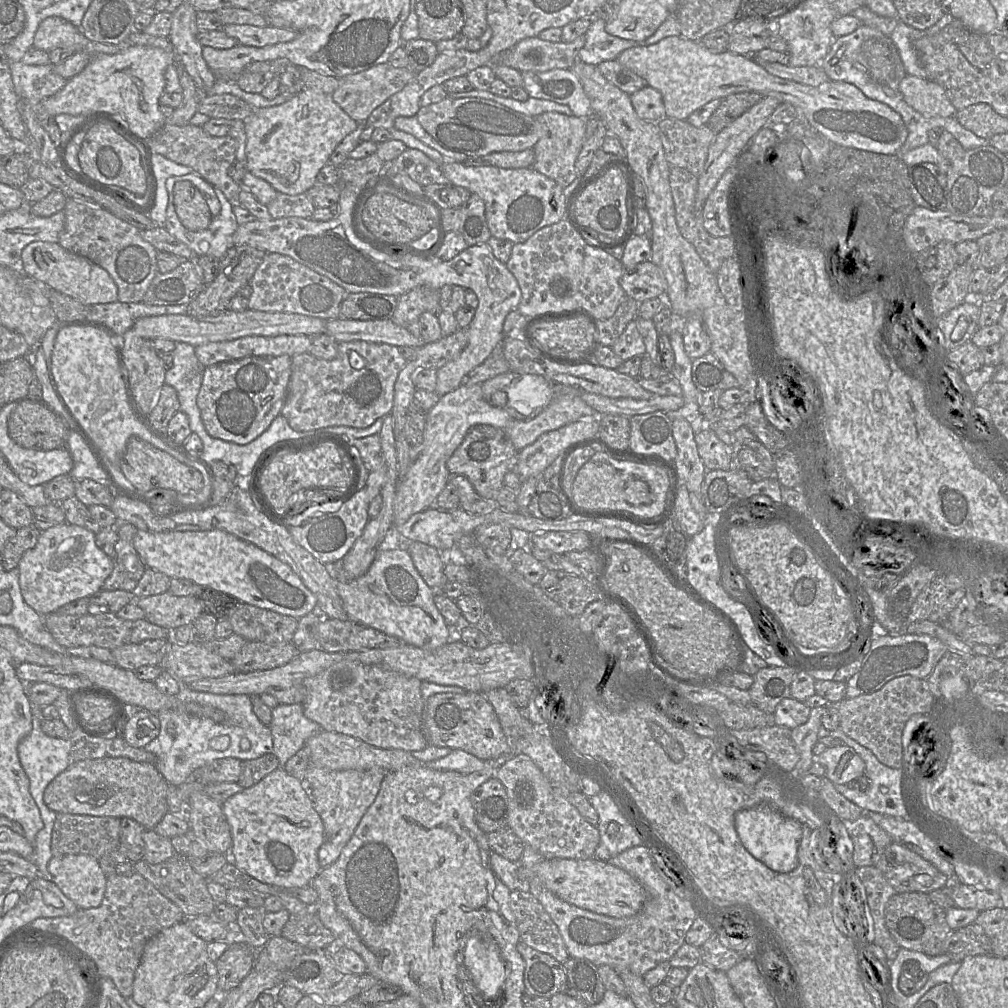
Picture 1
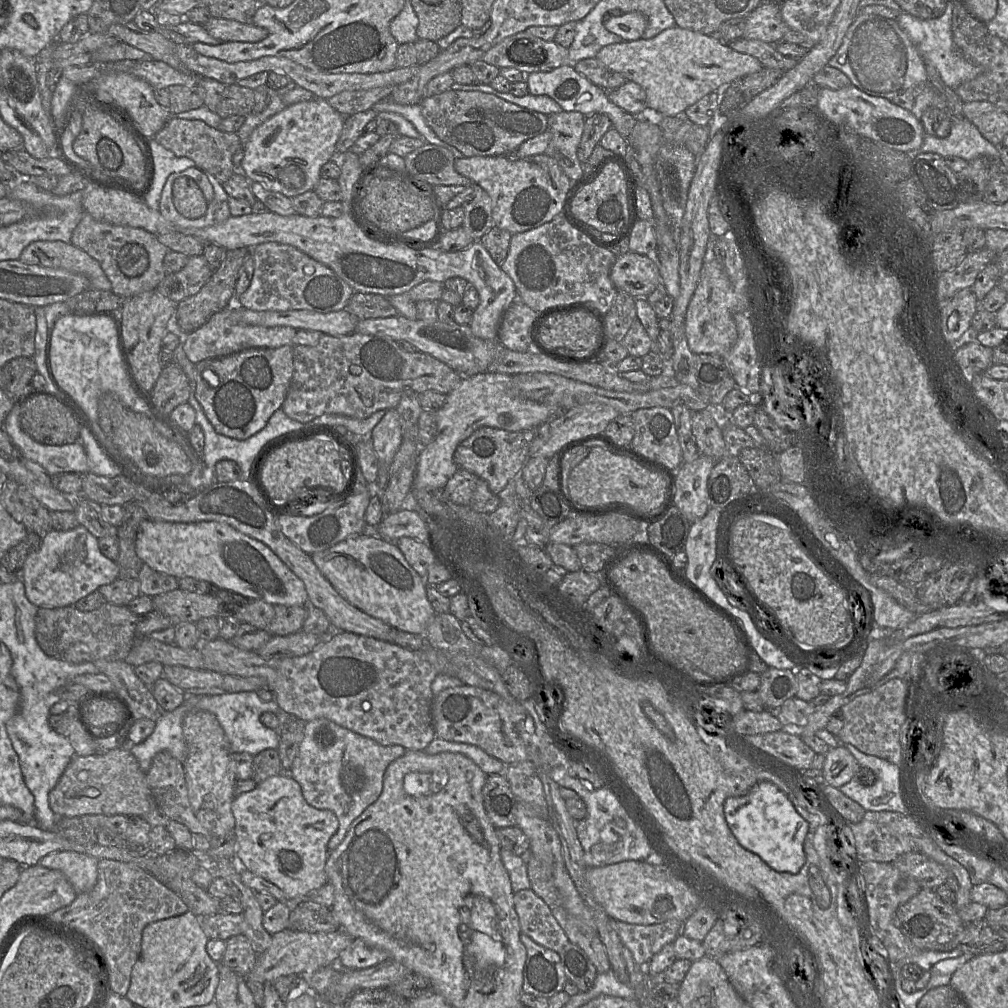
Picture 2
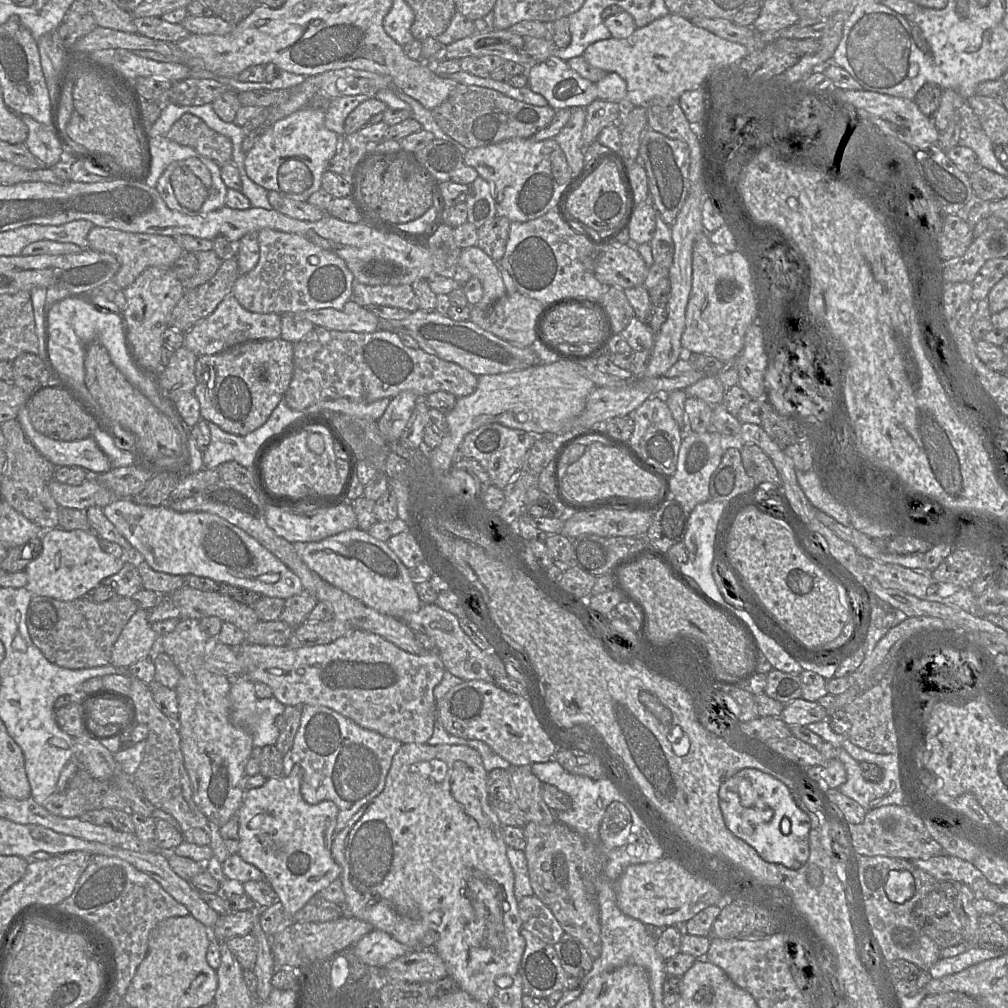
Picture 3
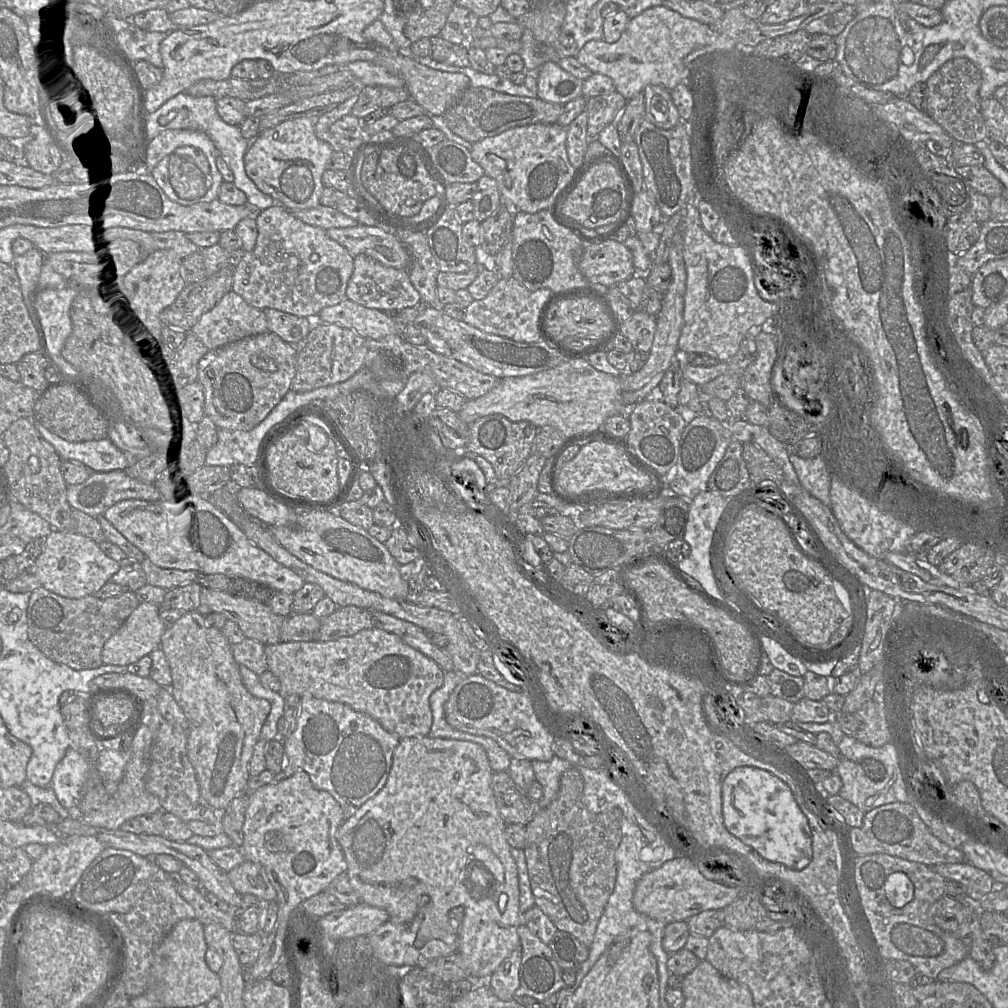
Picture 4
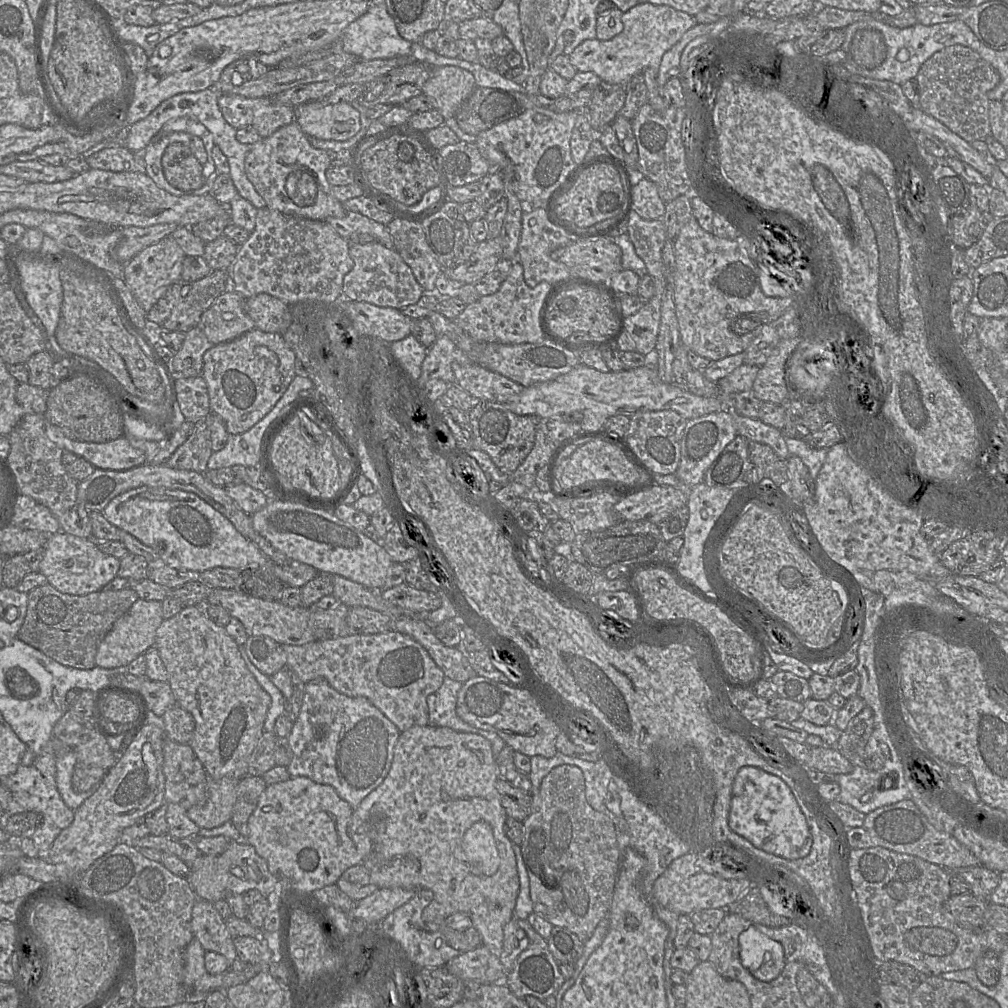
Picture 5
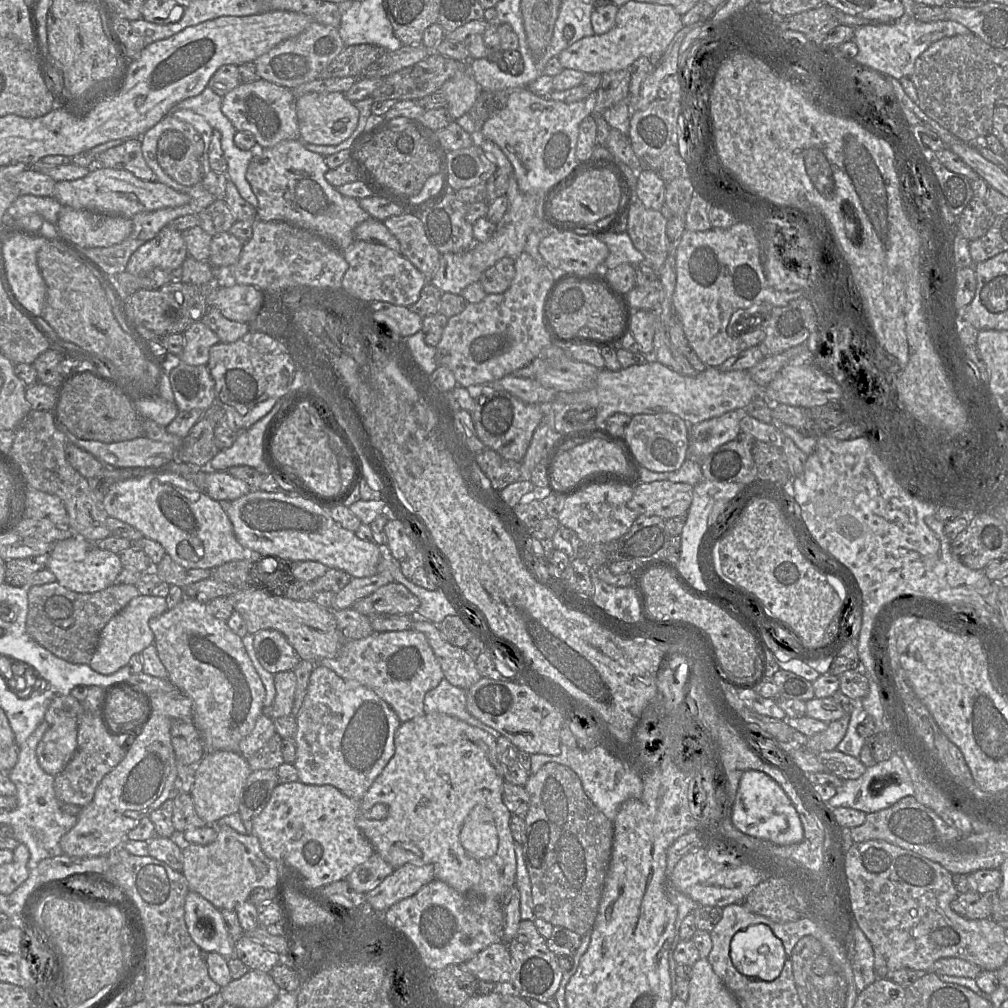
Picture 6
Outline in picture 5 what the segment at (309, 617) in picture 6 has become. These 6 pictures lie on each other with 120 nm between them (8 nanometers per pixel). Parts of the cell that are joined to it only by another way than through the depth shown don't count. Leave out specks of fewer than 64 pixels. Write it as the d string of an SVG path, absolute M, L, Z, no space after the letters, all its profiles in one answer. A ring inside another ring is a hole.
M213 589L206 604L225 608L243 624L248 637L266 636L281 645L304 645L315 640L309 628L310 608L289 607L279 600L263 600L233 589Z

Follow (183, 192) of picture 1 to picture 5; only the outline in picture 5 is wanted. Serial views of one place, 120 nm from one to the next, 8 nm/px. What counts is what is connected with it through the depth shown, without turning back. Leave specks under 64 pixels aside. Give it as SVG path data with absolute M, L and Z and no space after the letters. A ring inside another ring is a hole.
M182 143L170 144L162 156L162 168L166 180L182 191L194 191L203 184L203 165L191 149Z

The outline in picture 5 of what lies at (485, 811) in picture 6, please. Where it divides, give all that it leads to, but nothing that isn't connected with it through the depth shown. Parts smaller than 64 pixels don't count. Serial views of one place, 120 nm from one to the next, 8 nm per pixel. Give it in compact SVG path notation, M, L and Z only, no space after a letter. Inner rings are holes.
M481 820L468 828L463 836L462 848L469 861L484 875L492 876L497 872L500 857L488 822Z

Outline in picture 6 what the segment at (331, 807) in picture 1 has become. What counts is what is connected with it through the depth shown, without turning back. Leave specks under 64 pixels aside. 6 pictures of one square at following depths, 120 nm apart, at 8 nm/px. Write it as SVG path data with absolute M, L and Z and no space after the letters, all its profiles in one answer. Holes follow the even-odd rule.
M316 665L307 694L296 717L296 759L299 781L332 785L361 801L395 754L395 734L401 721L394 710L371 689L349 682L331 669Z

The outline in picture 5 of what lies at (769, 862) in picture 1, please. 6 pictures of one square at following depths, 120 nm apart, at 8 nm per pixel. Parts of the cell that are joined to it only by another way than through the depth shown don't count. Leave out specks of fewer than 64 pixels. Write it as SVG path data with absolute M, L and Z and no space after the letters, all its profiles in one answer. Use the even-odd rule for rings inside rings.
M742 767L734 779L729 826L755 847L785 859L804 858L812 848L812 834L805 815L789 786L757 767Z

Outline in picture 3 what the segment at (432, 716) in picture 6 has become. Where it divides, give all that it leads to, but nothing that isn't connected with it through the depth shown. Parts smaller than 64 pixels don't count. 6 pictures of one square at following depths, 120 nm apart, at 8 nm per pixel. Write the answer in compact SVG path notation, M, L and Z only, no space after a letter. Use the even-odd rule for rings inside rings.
M404 743L393 757L383 791L354 814L342 831L335 834L331 847L332 857L342 869L340 879L346 895L345 914L370 923L374 929L384 931L410 947L419 945L429 930L436 931L439 939L434 951L444 961L448 975L456 980L461 990L483 1004L490 1004L495 993L496 978L518 973L526 946L520 934L522 919L514 893L514 872L507 857L508 845L503 838L503 825L489 803L487 778L488 772L481 755L468 745Z

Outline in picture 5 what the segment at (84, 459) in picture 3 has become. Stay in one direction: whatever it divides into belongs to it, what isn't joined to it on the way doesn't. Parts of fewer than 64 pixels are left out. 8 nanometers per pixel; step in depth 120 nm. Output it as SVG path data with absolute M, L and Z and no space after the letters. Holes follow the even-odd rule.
M47 421L45 431L63 451L84 458L96 469L124 471L147 462L143 451L134 448L125 436L105 443L79 442L68 438L60 428Z

